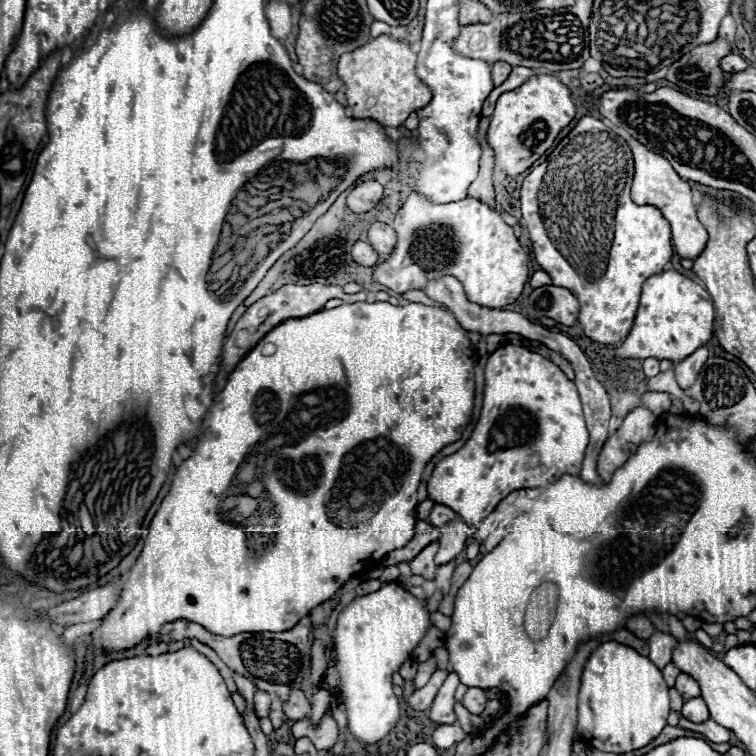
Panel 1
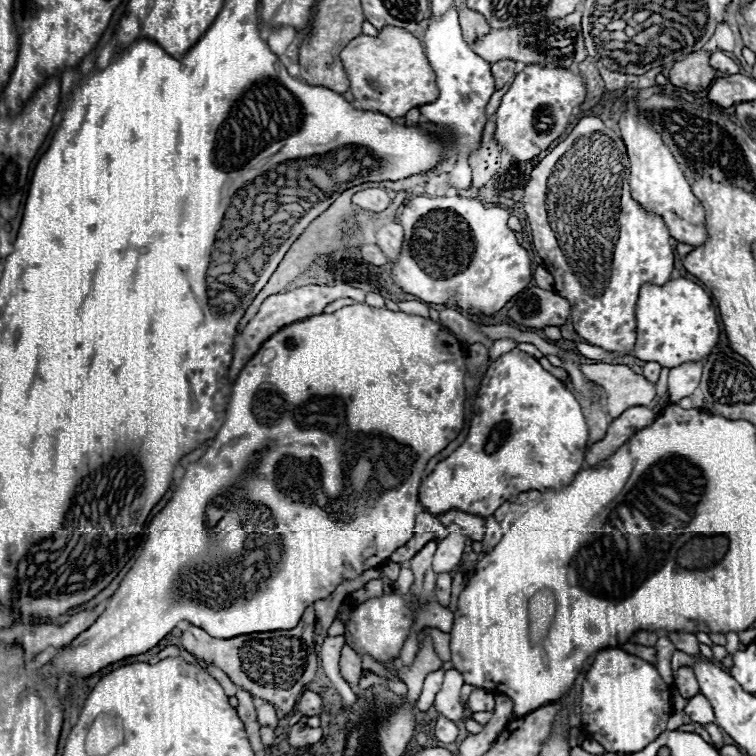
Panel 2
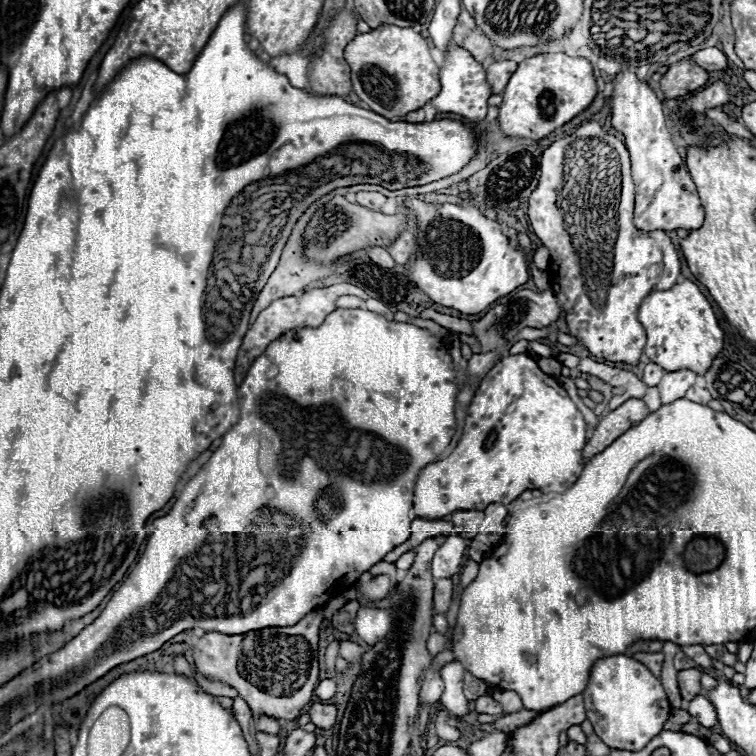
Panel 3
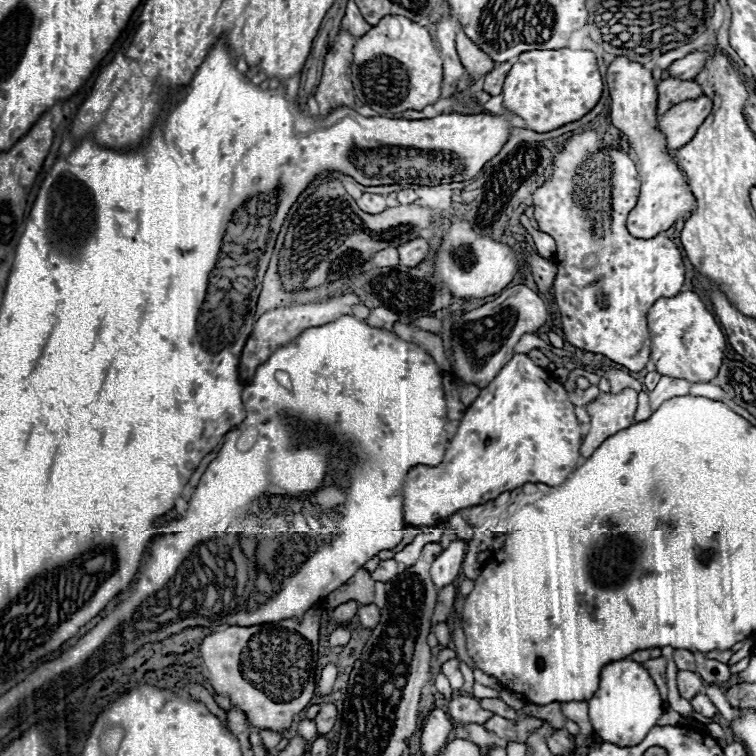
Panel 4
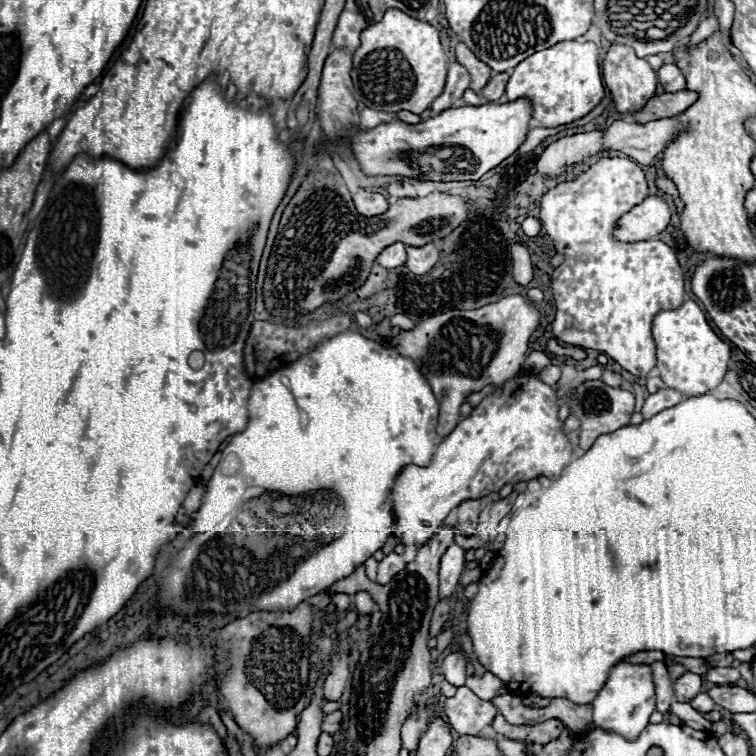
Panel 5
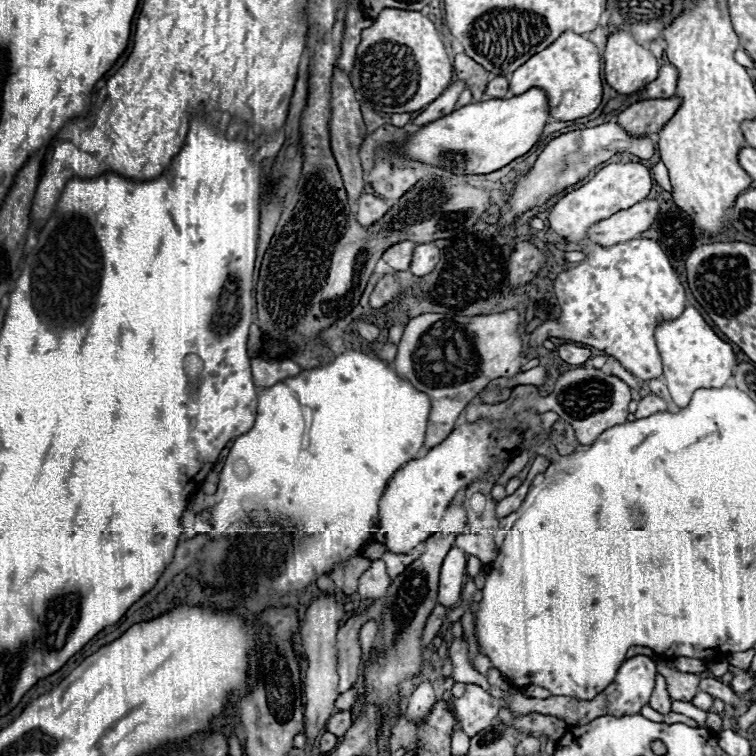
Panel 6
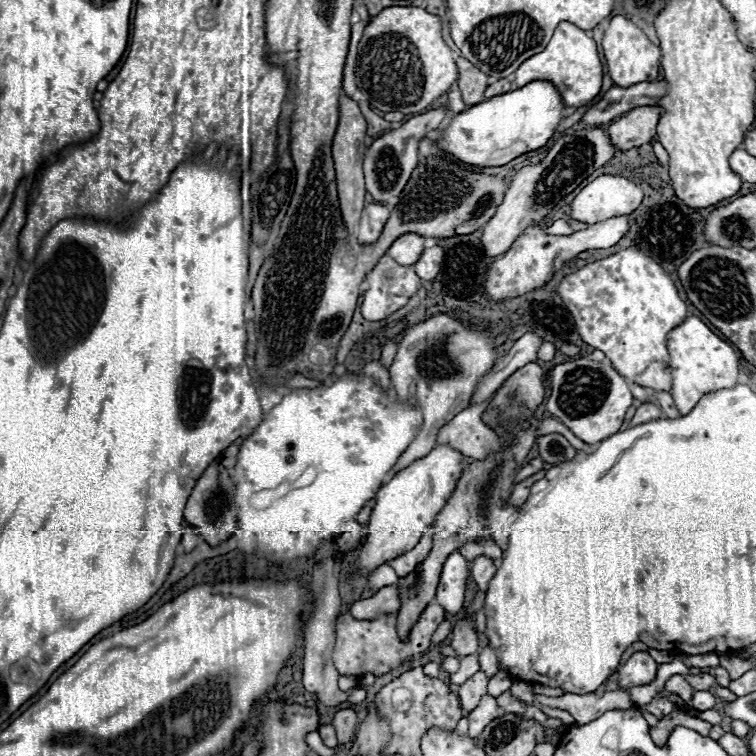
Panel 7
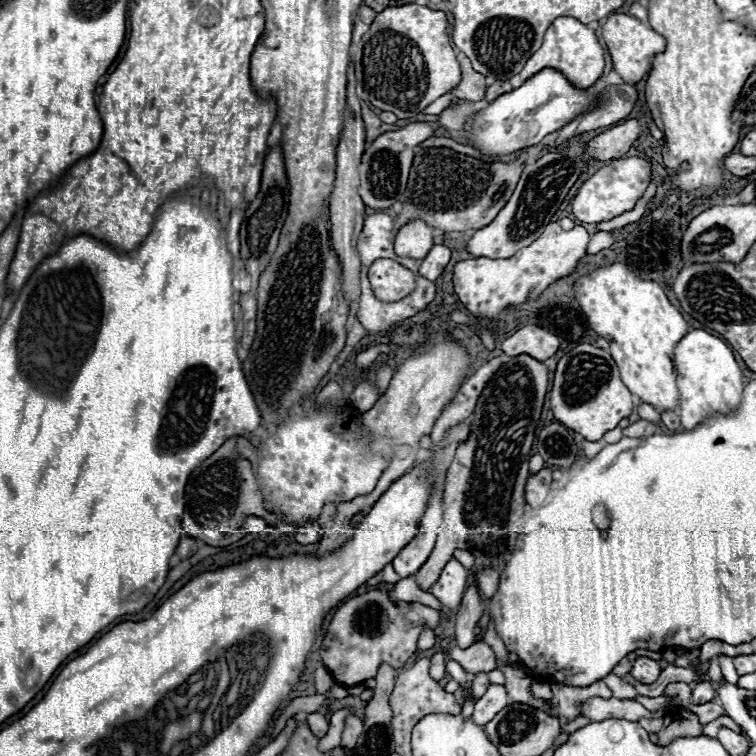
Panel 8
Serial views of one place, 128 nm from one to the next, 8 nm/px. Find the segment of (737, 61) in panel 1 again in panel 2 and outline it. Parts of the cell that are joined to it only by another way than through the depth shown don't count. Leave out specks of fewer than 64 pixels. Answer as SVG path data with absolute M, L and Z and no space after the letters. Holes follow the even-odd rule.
M716 50L716 52L712 54L712 58L710 58L710 64L712 64L716 70L724 72L724 74L736 74L736 72L740 72L740 66L738 66L738 62L736 62L734 58L726 56L722 50Z

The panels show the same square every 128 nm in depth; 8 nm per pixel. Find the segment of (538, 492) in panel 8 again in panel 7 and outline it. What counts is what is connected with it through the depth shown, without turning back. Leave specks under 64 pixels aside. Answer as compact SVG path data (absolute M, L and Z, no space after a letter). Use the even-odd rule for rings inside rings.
M542 468L542 470L538 470L536 474L532 474L530 478L526 478L524 482L516 484L514 490L512 490L512 494L510 494L510 498L508 498L508 504L512 504L514 508L520 508L520 506L526 502L526 498L530 496L530 486L532 486L536 480L544 478L544 474L546 474L546 470Z

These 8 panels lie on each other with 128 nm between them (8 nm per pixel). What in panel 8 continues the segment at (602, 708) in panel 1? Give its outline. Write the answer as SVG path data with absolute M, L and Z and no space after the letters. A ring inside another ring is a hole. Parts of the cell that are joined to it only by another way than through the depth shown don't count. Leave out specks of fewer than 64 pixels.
M638 656L632 670L630 670L630 676L634 676L642 684L652 684L658 678L660 672L662 672L662 668L660 668L660 664L656 660Z

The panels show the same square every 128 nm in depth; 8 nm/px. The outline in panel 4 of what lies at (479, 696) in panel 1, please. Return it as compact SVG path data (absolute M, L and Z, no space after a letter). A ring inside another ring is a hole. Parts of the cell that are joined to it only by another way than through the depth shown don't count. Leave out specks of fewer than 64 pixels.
M482 698L480 700L480 706L484 708L484 710L490 710L490 712L494 712L496 716L504 716L504 718L508 718L508 720L518 720L520 718L520 714L516 712L516 710L512 710L510 706L506 706L502 700L498 700L498 698Z

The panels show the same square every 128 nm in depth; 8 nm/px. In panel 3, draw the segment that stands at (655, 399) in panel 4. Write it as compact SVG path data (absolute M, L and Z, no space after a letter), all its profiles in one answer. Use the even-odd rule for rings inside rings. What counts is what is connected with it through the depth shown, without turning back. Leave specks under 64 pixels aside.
M676 370L676 372L666 372L662 382L658 384L662 404L670 404L678 398L684 398L684 394L696 384L698 374L692 370Z

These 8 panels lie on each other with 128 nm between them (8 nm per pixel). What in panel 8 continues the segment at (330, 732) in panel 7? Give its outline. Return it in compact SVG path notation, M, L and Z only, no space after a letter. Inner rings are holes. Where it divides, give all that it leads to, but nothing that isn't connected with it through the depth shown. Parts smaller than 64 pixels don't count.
M320 712L308 714L308 726L312 728L312 732L314 732L316 736L324 736L324 734L328 732L328 720L326 720L326 716L320 714Z

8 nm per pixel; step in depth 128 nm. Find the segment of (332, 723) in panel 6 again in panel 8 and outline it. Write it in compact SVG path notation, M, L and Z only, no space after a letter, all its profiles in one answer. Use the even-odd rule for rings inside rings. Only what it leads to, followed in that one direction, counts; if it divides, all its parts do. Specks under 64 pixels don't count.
M348 714L344 722L344 732L342 732L342 748L354 748L360 732L362 732L362 720L354 714Z

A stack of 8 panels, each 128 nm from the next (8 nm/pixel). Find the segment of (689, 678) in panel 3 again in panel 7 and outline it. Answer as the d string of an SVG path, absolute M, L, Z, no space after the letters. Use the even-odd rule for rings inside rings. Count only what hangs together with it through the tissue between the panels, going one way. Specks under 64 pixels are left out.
M678 674L672 676L672 678L668 678L664 690L666 690L668 694L676 694L676 696L680 696L686 704L692 700L692 694L694 694L694 688L692 688L682 676L678 676Z

